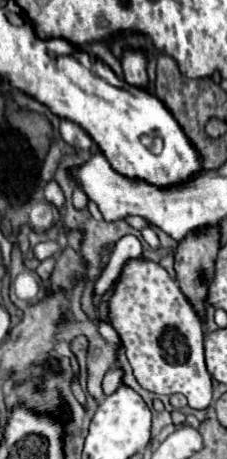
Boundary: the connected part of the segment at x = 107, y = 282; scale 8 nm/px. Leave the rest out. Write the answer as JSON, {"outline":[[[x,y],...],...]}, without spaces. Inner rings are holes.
{"outline":[[[124,235],[124,237],[116,243],[116,247],[112,249],[110,259],[108,259],[108,263],[106,263],[106,267],[104,267],[98,283],[96,283],[96,297],[94,297],[96,303],[100,301],[100,295],[102,295],[104,291],[108,291],[110,285],[118,279],[120,271],[124,269],[124,265],[126,265],[130,259],[138,259],[140,255],[142,255],[142,245],[140,245],[138,237],[134,237],[134,235]]]}

